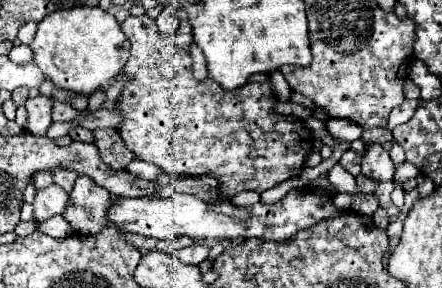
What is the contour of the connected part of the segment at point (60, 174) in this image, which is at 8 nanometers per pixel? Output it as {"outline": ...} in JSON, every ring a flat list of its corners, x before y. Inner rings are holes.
{"outline":[[56,168,56,170,52,172,52,176,54,176,54,182,56,182,60,188,64,188,66,192,72,190,72,186,74,186,74,182,76,182,76,178,78,178,76,172,64,170,64,168]]}

